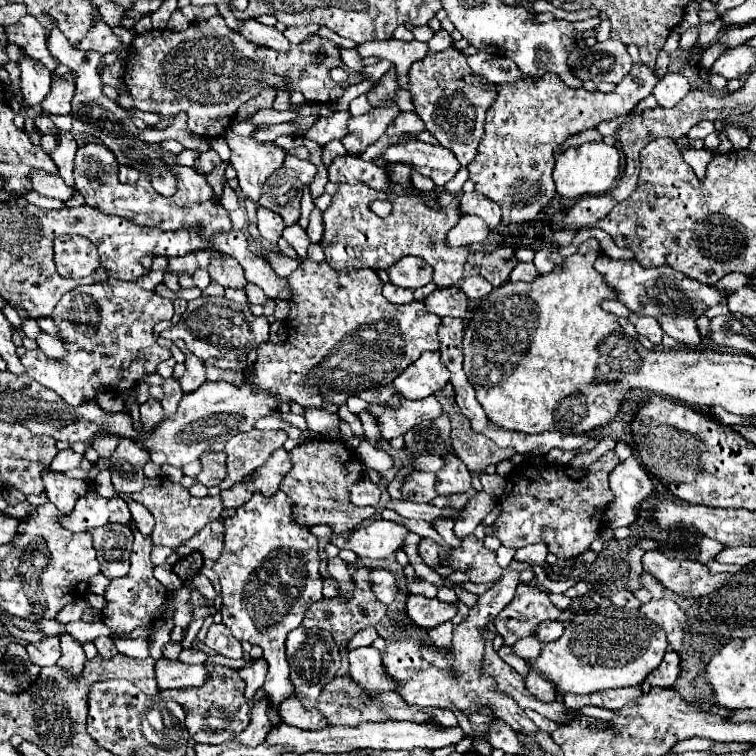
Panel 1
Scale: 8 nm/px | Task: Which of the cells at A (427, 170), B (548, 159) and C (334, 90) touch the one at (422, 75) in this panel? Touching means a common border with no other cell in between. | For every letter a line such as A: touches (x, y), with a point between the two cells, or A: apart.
A: touches (451, 152)
B: touches (484, 124)
C: apart

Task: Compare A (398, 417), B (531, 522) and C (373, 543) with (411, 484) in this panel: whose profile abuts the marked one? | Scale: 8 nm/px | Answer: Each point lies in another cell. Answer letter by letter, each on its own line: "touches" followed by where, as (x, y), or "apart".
A: apart
B: apart
C: apart

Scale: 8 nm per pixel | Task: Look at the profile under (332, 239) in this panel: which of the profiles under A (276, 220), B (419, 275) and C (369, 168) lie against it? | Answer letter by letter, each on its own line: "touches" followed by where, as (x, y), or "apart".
A: apart
B: touches (416, 256)
C: touches (365, 184)

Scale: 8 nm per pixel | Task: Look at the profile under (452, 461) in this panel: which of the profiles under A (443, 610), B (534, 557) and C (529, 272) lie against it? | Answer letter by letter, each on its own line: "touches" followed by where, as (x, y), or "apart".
A: apart
B: apart
C: apart

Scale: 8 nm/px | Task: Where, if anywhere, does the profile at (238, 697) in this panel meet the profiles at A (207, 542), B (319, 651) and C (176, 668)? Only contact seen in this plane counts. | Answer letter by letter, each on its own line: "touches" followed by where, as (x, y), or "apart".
A: apart
B: apart
C: touches (205, 683)

